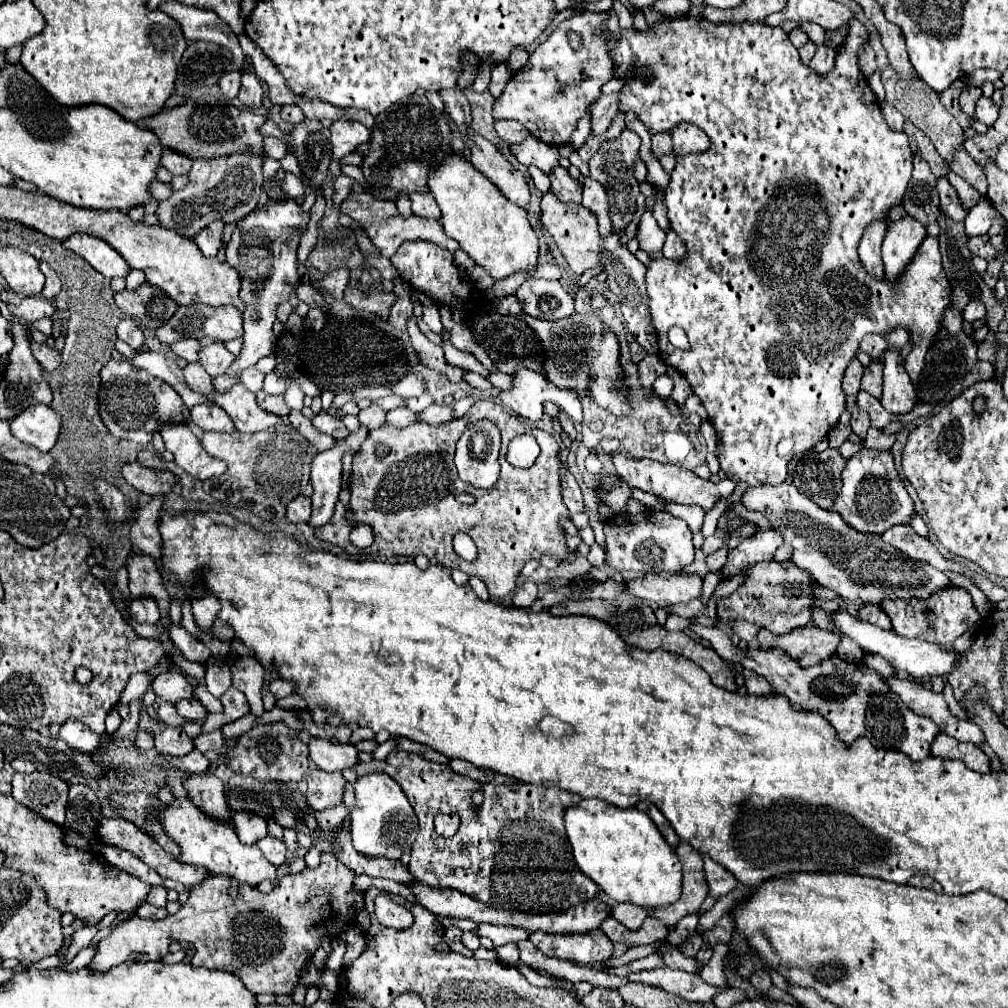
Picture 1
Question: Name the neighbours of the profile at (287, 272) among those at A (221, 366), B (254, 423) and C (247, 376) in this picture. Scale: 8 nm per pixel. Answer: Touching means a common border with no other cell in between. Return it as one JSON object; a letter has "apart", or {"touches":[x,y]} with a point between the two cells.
{"A":{"touches":[226,372]},"B":{"touches":[225,389]},"C":{"touches":[243,370]}}

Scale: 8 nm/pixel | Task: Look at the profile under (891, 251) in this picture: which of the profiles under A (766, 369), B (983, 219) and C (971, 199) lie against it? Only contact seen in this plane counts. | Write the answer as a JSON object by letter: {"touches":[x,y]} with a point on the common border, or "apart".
{"A":{"touches":[907,262]},"B":"apart","C":"apart"}

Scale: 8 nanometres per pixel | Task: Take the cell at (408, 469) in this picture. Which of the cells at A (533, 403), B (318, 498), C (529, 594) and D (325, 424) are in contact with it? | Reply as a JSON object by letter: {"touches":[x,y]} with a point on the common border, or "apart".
{"A":{"touches":[514,413]},"B":{"touches":[330,518]},"C":{"touches":[514,590]},"D":"apart"}

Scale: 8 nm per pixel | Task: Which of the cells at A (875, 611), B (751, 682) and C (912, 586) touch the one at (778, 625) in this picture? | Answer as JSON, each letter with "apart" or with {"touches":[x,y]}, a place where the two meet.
{"A":"apart","B":"apart","C":{"touches":[805,569]}}

